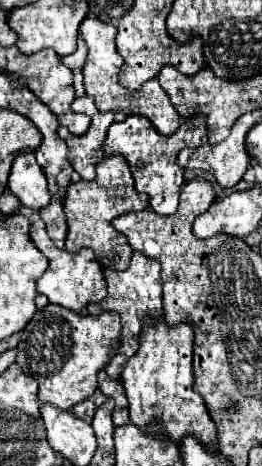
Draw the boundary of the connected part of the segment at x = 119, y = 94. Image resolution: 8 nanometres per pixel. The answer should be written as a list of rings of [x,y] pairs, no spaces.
[[[87,17],[81,27],[79,33],[83,37],[83,41],[87,43],[87,61],[83,65],[83,83],[85,83],[85,93],[89,97],[95,99],[95,105],[99,111],[121,111],[125,115],[145,115],[151,119],[153,127],[157,127],[159,133],[163,135],[171,135],[179,123],[181,117],[177,113],[177,109],[173,107],[169,95],[163,91],[163,87],[159,85],[157,79],[149,79],[147,83],[143,83],[143,87],[139,91],[129,91],[125,87],[119,85],[119,69],[123,63],[123,57],[117,53],[115,49],[115,35],[117,29],[111,23],[105,23],[97,17]]]

